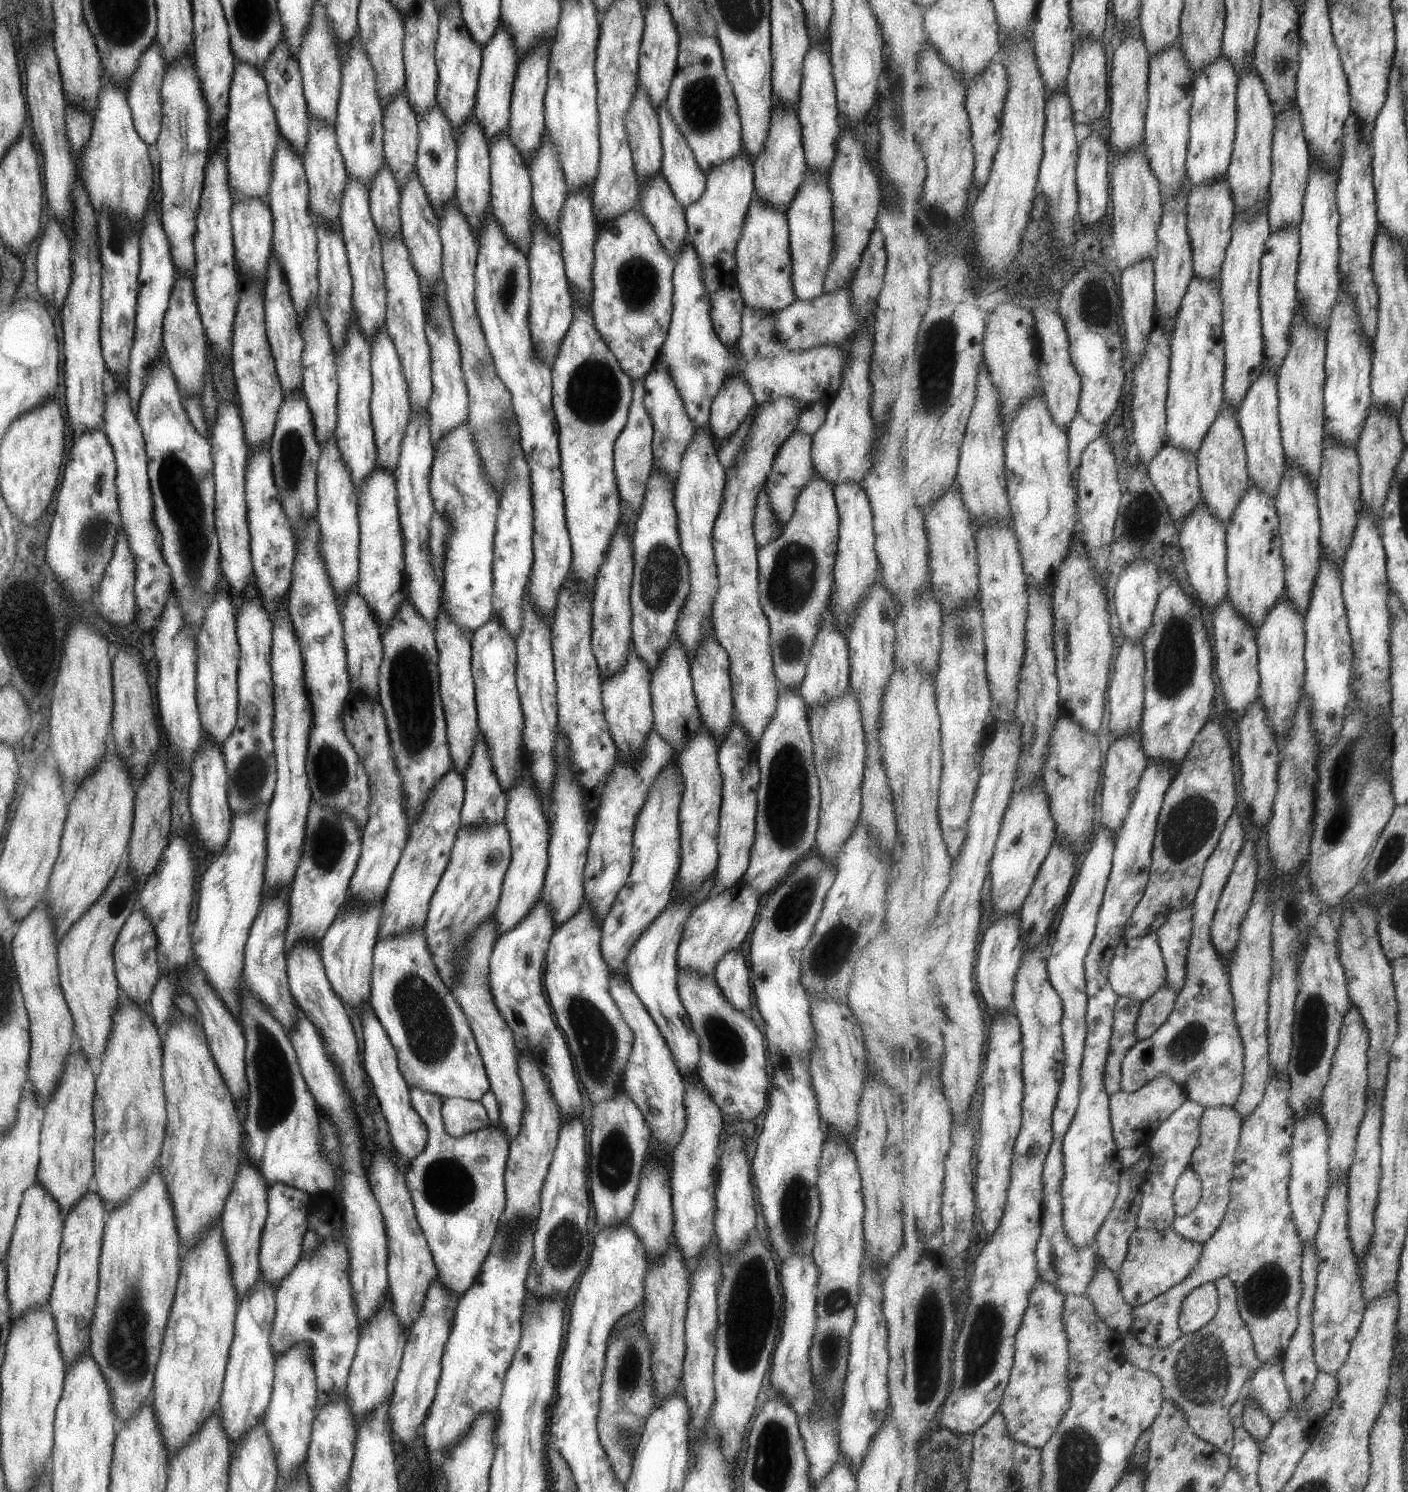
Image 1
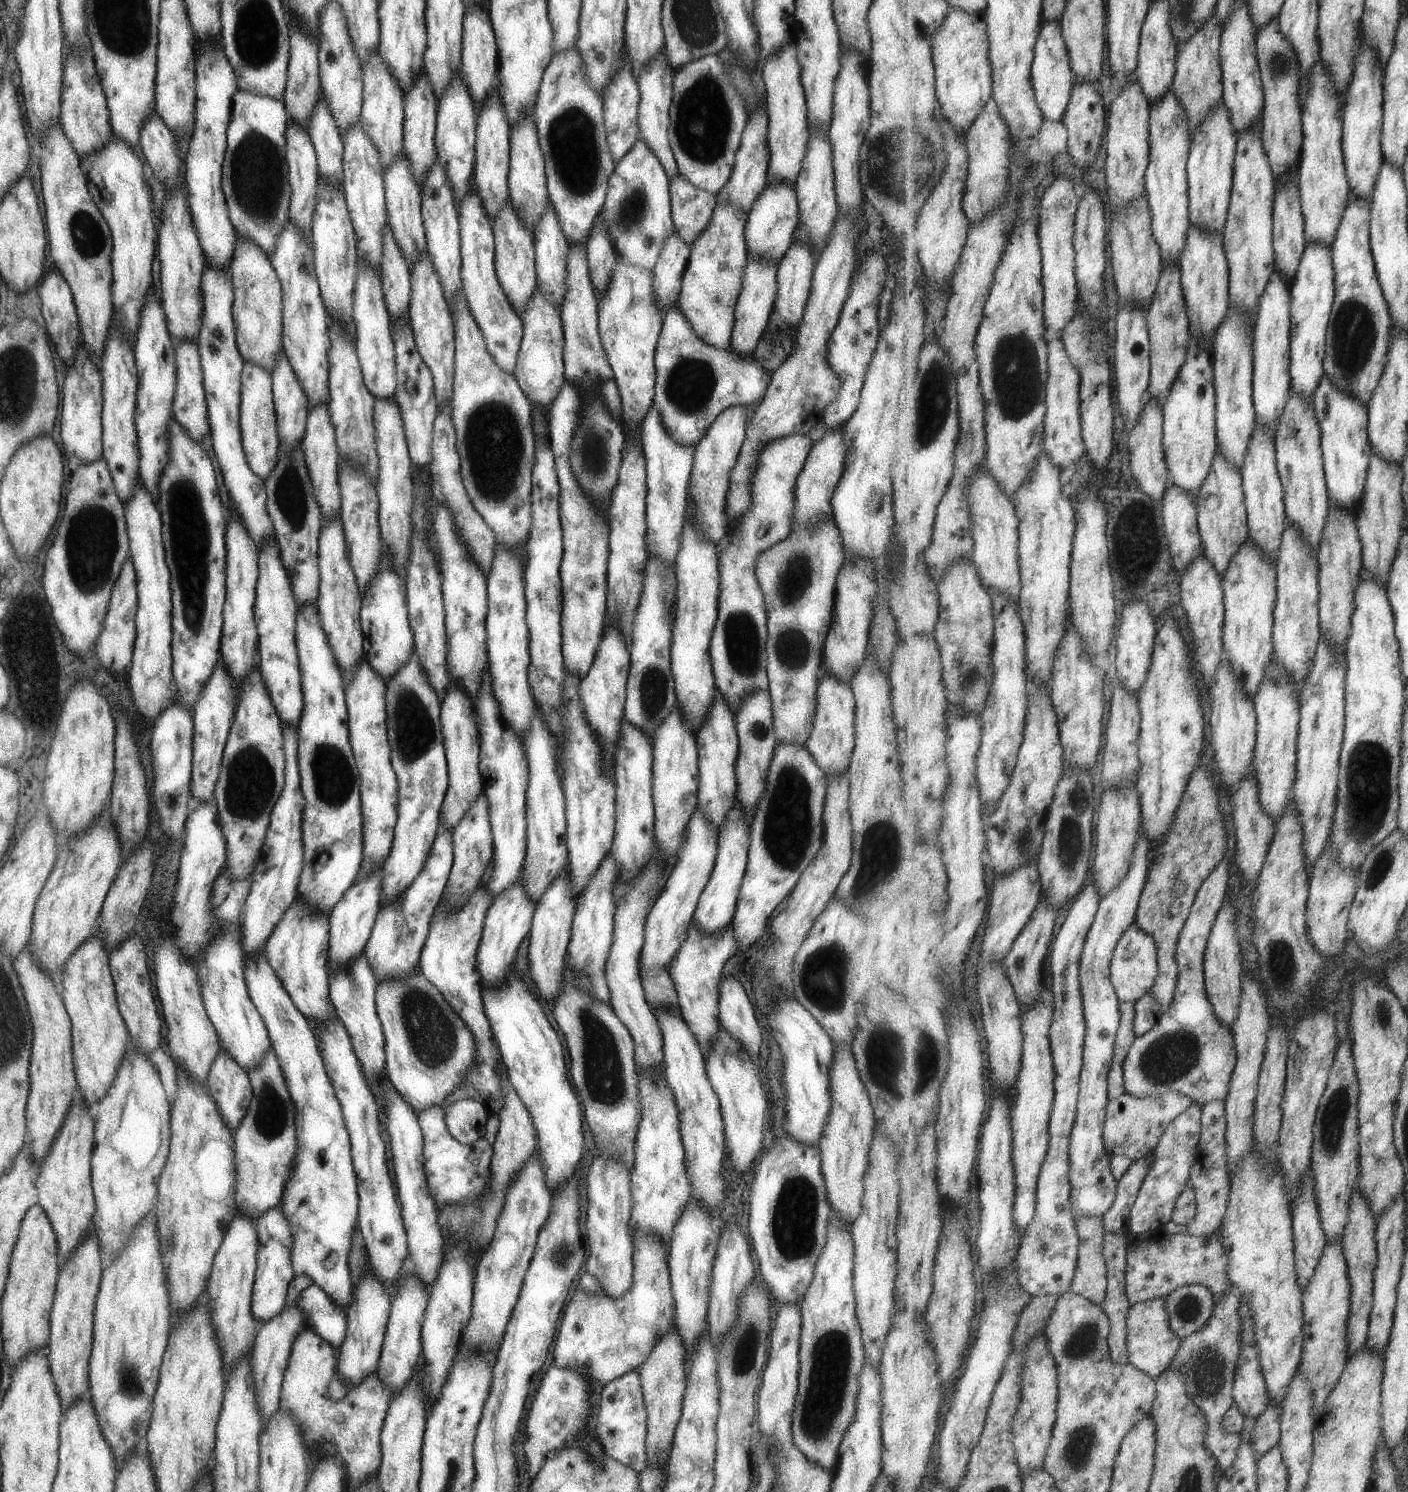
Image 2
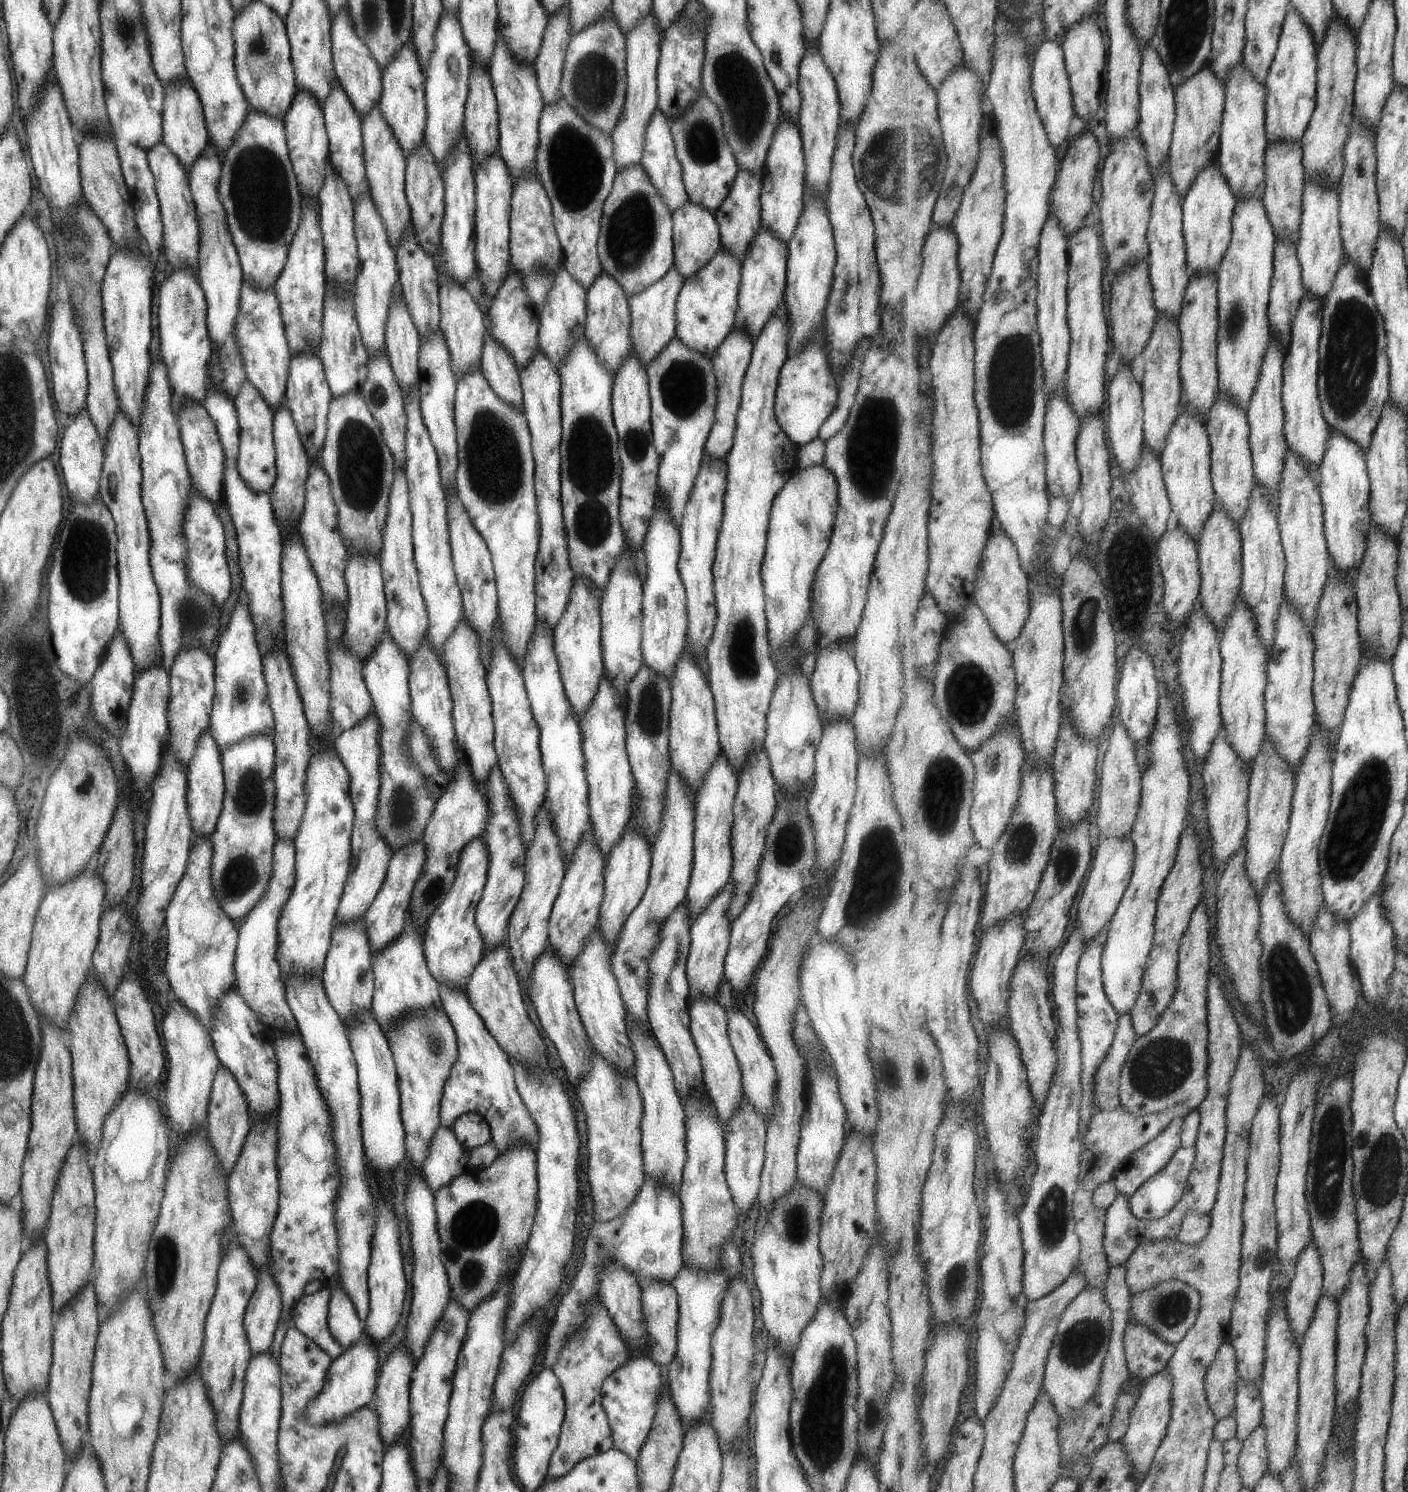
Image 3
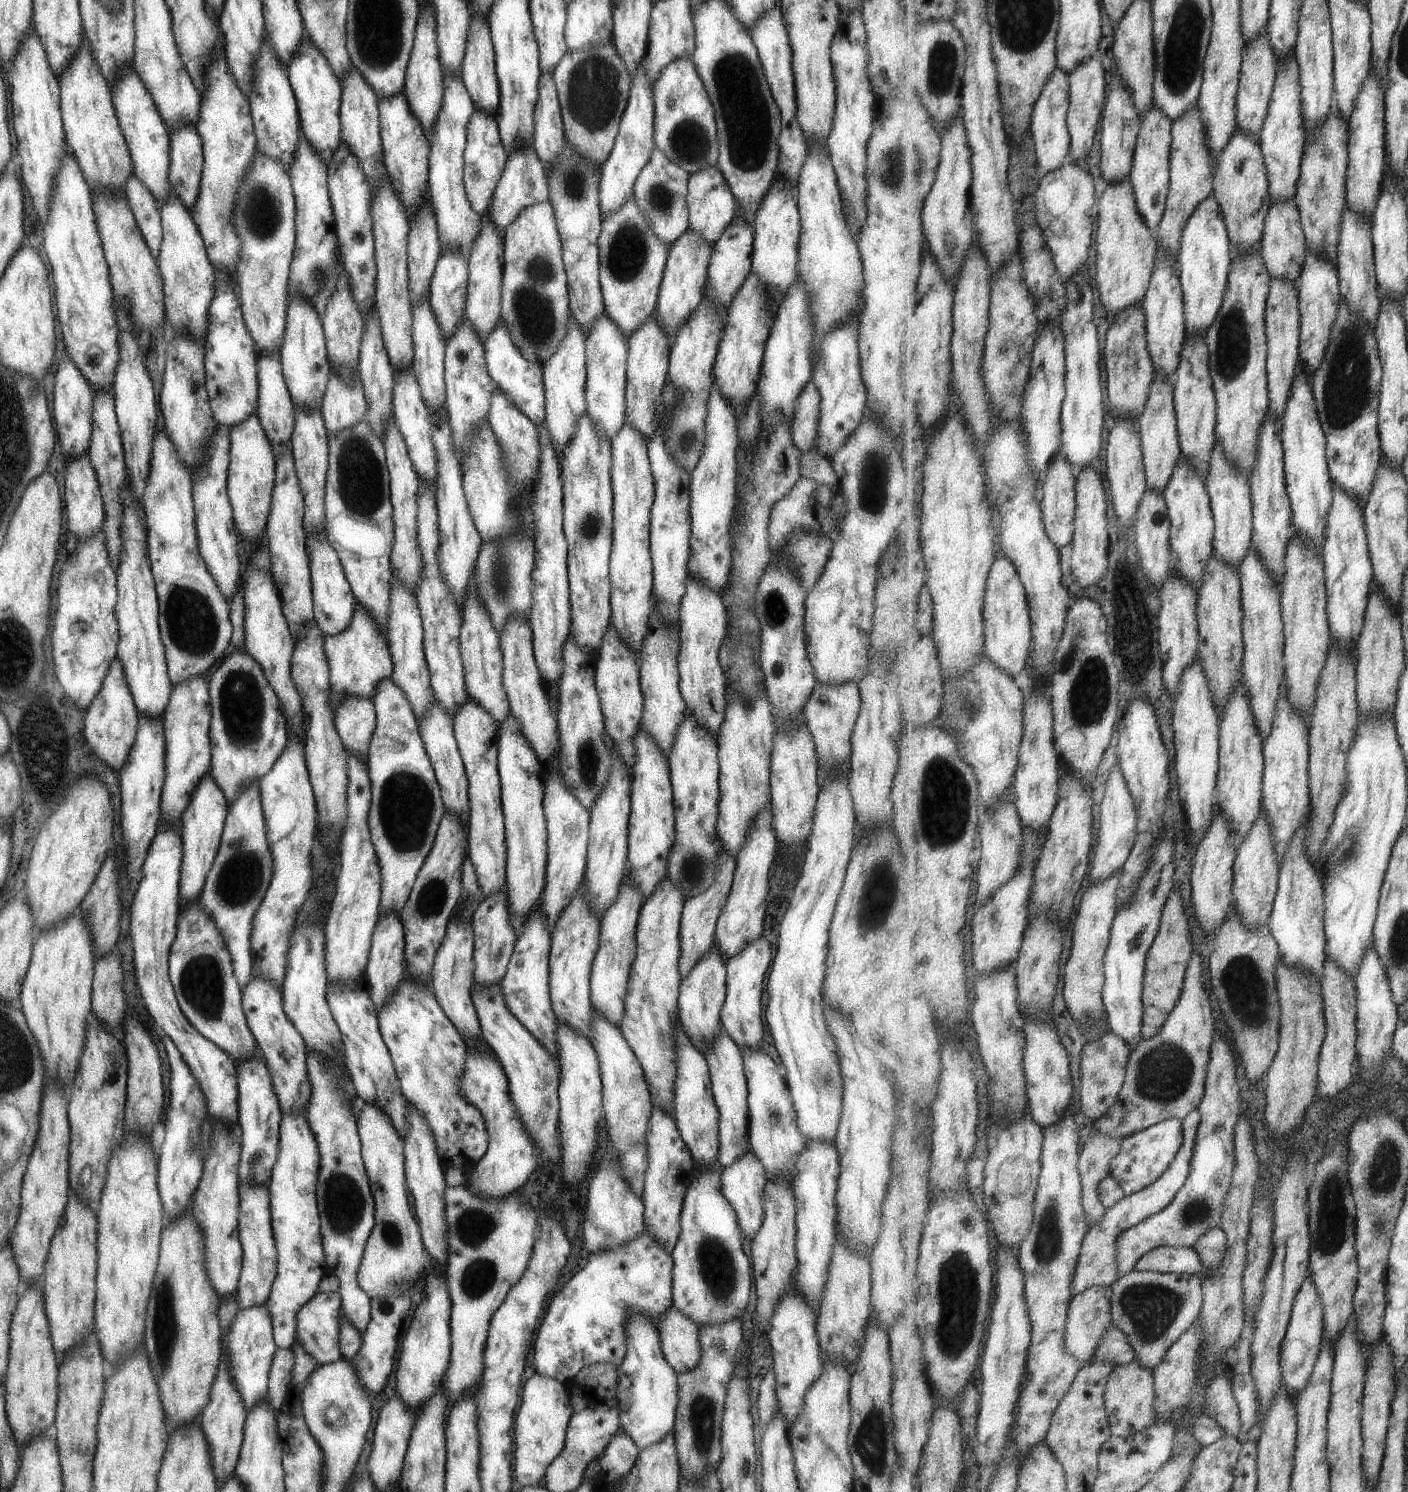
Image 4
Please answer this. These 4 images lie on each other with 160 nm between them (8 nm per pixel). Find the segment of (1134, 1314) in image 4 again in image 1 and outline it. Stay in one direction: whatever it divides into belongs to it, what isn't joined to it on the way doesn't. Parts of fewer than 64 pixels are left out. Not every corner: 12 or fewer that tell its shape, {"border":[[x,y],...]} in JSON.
{"border":[[1216,1283],[1194,1288],[1184,1300],[1180,1327],[1191,1334],[1219,1310]]}

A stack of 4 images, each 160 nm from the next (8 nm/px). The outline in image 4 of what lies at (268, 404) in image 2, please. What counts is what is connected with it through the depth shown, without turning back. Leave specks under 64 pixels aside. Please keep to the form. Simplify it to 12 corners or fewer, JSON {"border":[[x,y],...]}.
{"border":[[256,412],[230,427],[226,493],[248,546],[264,539],[275,458]]}

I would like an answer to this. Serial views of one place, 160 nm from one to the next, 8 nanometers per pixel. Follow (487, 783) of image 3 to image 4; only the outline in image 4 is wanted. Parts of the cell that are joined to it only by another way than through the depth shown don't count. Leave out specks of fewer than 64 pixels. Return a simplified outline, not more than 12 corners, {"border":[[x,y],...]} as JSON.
{"border":[[506,894],[477,905],[473,982],[495,985],[506,973],[516,936]]}

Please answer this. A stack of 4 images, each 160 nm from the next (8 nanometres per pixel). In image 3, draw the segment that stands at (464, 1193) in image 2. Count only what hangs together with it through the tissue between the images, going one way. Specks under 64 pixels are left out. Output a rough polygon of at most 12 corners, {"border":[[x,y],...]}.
{"border":[[441,1124],[421,1170],[431,1191],[472,1171],[469,1151]]}

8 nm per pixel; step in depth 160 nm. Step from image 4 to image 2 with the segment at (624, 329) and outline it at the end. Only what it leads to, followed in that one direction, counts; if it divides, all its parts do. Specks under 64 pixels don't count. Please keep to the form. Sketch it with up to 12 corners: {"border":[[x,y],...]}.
{"border":[[639,140],[608,176],[615,258],[651,271],[674,232],[668,178]]}

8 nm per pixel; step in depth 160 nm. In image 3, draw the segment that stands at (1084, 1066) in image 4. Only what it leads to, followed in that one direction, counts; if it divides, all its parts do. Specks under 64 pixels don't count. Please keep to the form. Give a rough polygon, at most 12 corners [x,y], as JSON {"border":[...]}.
{"border":[[1121,1014],[1113,1044],[1094,1076],[1099,1109],[1122,1106],[1122,1068],[1138,1037]]}

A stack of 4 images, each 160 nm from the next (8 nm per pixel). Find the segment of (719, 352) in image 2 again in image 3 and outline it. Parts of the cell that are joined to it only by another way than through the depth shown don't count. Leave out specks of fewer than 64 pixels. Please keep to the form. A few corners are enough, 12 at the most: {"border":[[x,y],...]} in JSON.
{"border":[[709,356],[647,366],[658,496],[676,527],[714,419]]}

